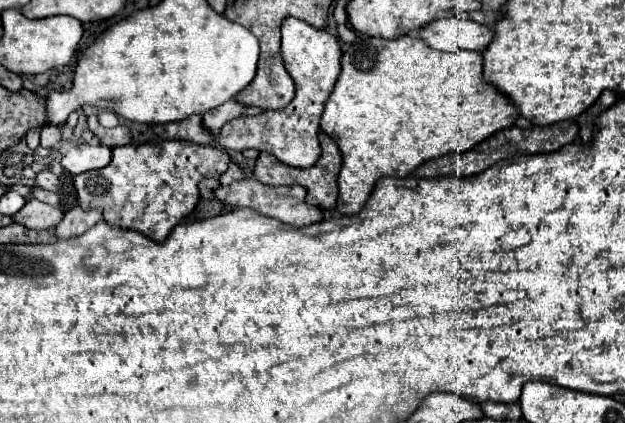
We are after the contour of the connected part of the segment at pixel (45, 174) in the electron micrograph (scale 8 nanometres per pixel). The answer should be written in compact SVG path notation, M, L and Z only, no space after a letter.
M42 170L36 174L36 180L34 180L34 186L40 186L44 190L58 190L58 178L50 172L50 170Z

